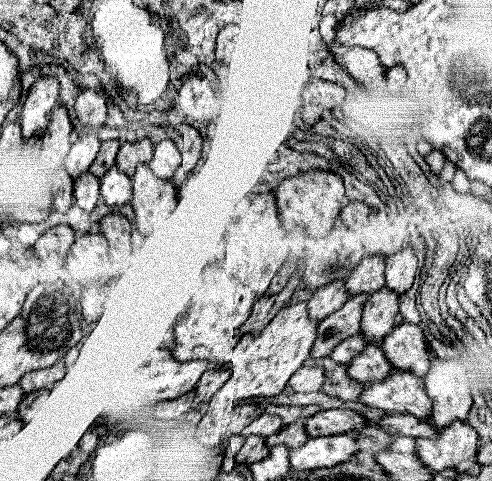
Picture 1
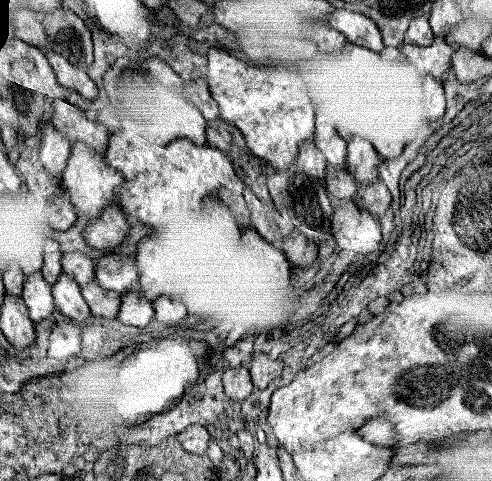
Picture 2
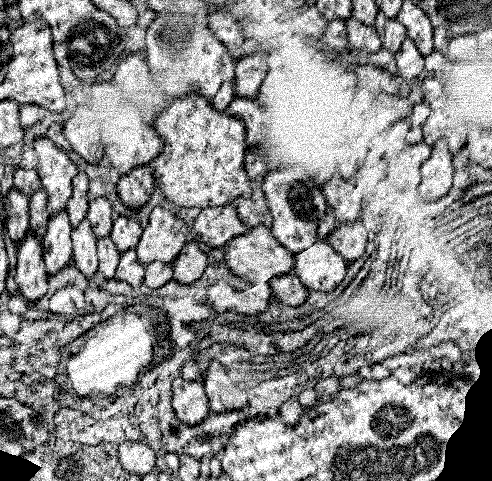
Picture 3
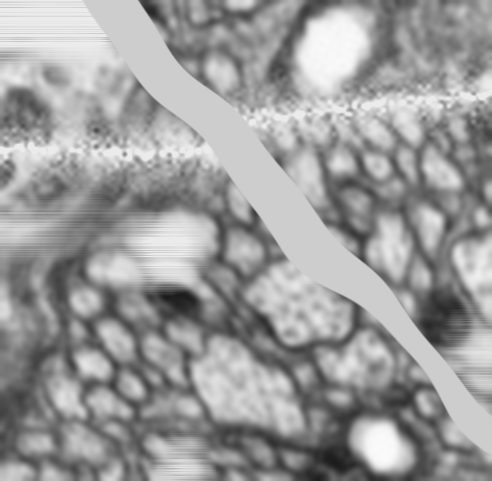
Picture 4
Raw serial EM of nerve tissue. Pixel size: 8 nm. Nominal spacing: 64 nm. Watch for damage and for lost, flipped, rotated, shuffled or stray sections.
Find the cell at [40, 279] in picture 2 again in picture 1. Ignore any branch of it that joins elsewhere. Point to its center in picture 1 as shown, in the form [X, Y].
[57, 143]

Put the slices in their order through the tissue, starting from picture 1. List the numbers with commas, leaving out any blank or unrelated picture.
1, 4, 3, 2

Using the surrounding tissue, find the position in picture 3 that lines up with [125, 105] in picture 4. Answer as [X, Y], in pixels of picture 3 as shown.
[260, 439]

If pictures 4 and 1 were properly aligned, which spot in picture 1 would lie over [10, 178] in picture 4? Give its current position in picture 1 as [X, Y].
[467, 154]

